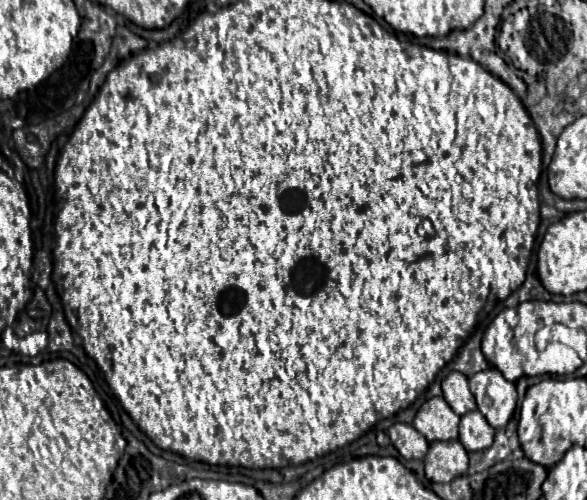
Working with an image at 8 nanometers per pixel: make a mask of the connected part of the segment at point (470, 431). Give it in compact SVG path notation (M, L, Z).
M474 410L460 420L460 442L468 452L486 450L494 442L494 428L484 420L484 416Z

